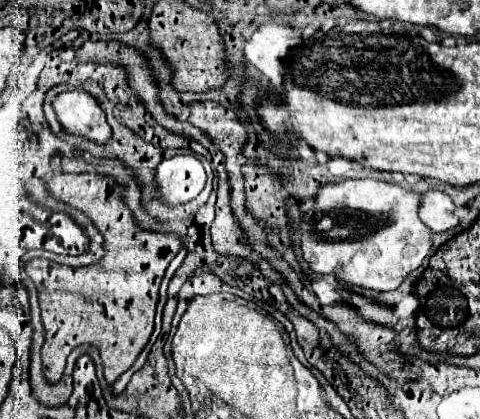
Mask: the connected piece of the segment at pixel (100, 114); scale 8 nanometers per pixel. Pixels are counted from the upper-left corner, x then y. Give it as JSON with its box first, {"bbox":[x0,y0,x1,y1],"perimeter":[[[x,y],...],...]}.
{"bbox":[53,90,111,144],"perimeter":[[[67,90],[55,96],[53,108],[59,122],[69,134],[77,134],[97,144],[105,144],[111,138],[111,128],[105,122],[105,112],[87,90]]]}

